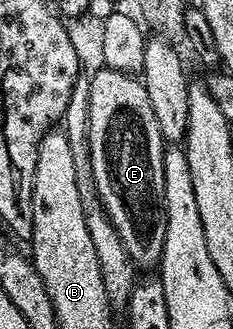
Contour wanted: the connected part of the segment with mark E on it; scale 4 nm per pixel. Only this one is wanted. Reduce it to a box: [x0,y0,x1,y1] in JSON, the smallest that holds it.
[89,68,167,269]

